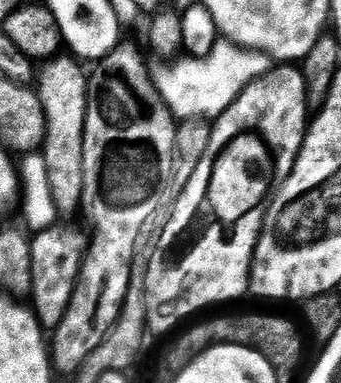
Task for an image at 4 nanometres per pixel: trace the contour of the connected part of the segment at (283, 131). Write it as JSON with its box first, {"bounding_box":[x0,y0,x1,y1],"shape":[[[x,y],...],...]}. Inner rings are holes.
{"bounding_box":[206,65,309,181],"shape":[[[281,65],[272,68],[264,75],[262,82],[250,83],[241,96],[221,114],[212,129],[210,130],[209,144],[206,154],[216,156],[222,154],[230,145],[246,134],[252,127],[259,125],[260,118],[263,116],[263,123],[267,123],[267,137],[273,139],[273,143],[281,145],[281,149],[274,152],[277,165],[275,175],[279,181],[284,181],[296,170],[298,153],[305,143],[305,134],[308,131],[309,116],[307,117],[307,95],[309,87],[306,74],[293,68],[293,65]],[[264,89],[276,89],[279,93],[277,99],[273,100],[268,108],[263,108]],[[307,94],[307,95],[306,95]]]}

